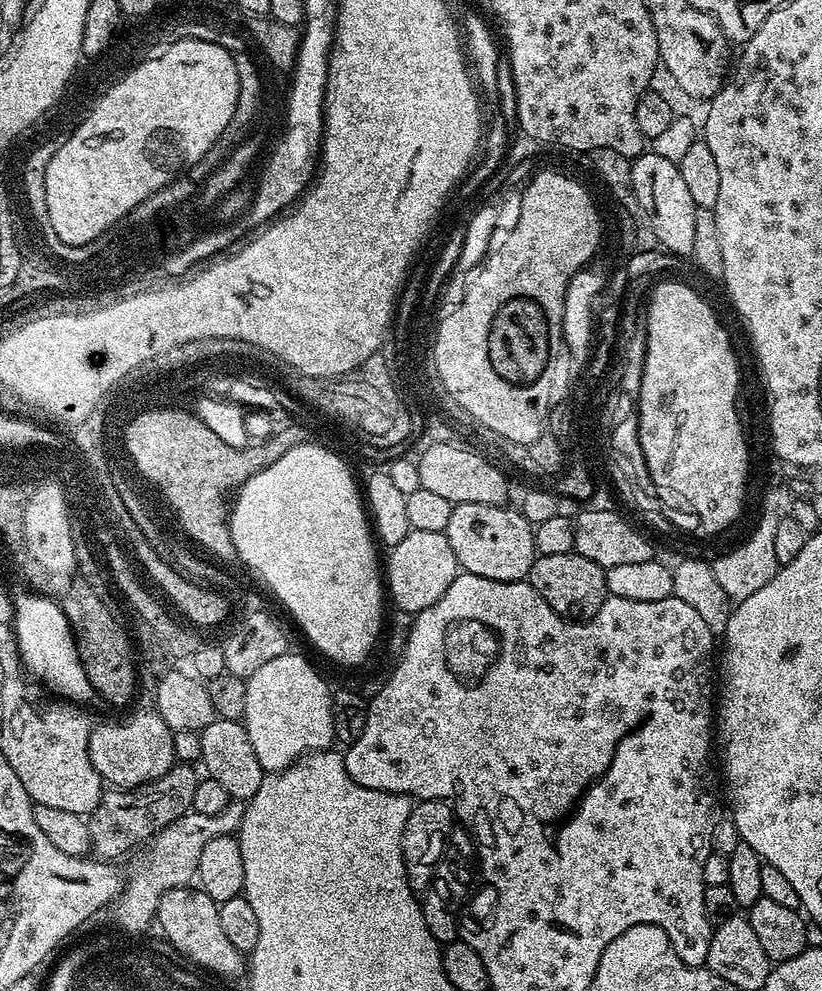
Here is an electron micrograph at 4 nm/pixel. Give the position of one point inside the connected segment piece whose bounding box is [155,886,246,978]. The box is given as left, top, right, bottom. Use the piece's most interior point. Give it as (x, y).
(189, 918)

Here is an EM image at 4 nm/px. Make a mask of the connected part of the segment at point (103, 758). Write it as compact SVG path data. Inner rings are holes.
M155 710L136 712L125 720L97 723L90 734L88 753L94 770L105 785L118 789L140 787L162 778L177 763L174 754L173 730Z

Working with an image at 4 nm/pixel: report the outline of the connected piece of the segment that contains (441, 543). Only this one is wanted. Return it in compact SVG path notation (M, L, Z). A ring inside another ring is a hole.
M409 530L406 538L398 542L387 553L386 560L386 592L404 612L415 614L434 606L446 590L450 590L450 582L458 574L458 565L454 558L454 550L450 550L450 542L443 532L434 530Z

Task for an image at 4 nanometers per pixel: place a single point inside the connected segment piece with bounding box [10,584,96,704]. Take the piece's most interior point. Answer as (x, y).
(49, 650)

